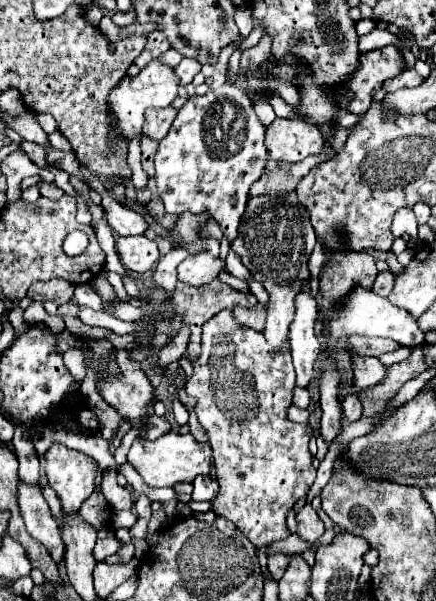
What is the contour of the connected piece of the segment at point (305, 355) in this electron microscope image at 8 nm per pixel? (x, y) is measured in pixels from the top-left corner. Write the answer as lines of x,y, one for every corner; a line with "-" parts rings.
305,282
295,304
297,304
297,314
289,330
289,344
291,344
293,366
297,372
297,386
307,388
313,378
313,364
321,352
313,330
317,316
317,302
309,294
309,282

